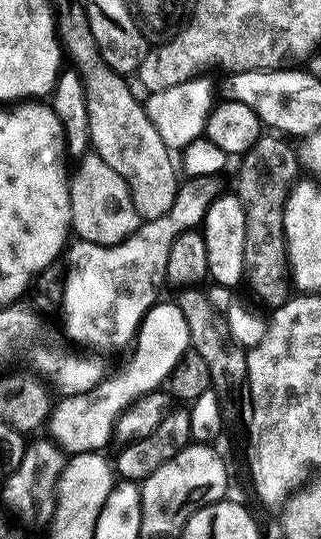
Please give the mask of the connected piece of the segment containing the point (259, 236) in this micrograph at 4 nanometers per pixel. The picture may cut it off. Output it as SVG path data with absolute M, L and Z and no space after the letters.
M278 135L259 137L248 152L241 154L242 166L238 169L236 195L246 216L244 281L247 286L250 284L251 291L269 307L282 305L292 296L292 270L286 251L284 211L286 198L290 196L299 176L297 173L300 173L300 164L295 146L292 147L289 143L291 144L289 140Z

